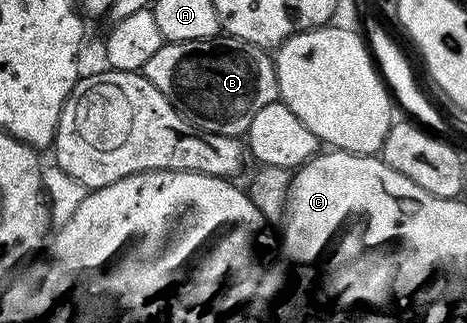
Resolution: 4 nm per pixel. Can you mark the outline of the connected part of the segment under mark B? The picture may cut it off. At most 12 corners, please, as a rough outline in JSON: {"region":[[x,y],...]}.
{"region":[[226,34],[172,40],[143,77],[196,130],[242,137],[275,61]]}

